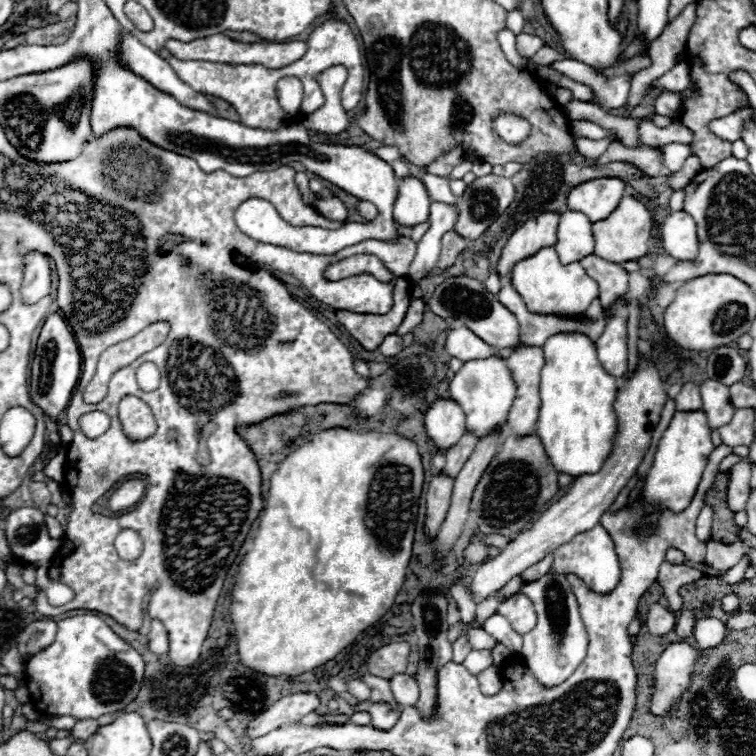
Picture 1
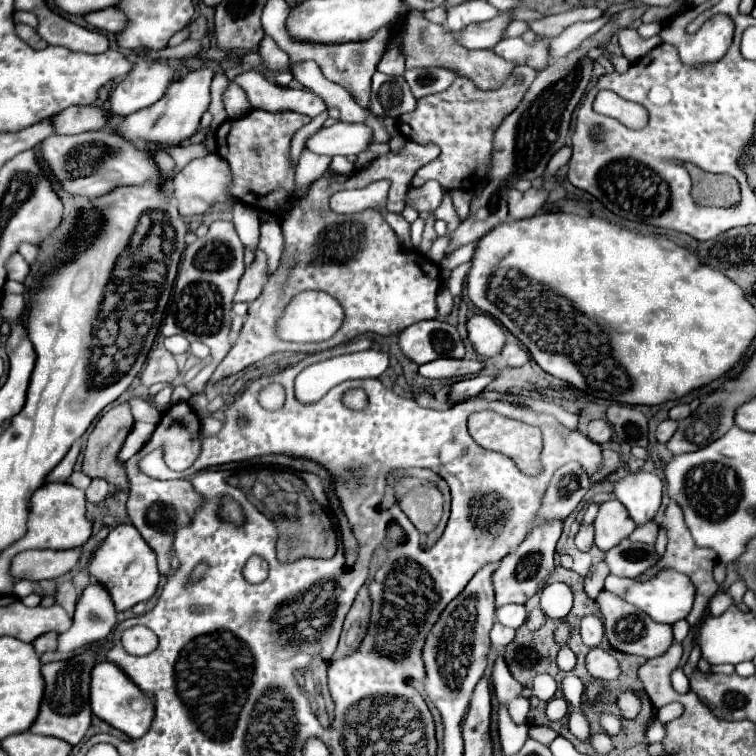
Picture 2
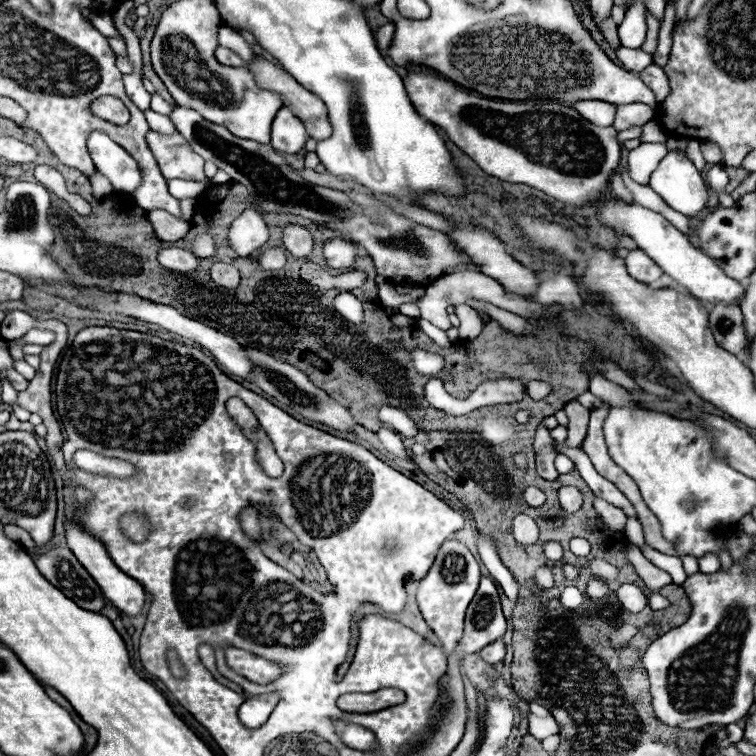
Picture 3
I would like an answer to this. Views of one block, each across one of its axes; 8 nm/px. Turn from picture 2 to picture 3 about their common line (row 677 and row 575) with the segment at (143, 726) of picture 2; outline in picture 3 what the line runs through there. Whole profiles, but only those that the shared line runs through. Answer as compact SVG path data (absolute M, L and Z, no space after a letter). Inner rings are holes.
M66 524L66 538L68 538L68 548L74 552L74 556L78 558L78 562L82 562L82 566L86 566L86 570L88 570L90 576L98 582L98 586L102 586L104 596L106 596L116 608L120 608L124 614L136 616L136 614L142 610L144 600L146 600L142 584L136 582L134 578L128 578L122 570L118 570L118 568L114 566L114 562L110 560L106 548L104 548L94 536L82 532L78 524Z

